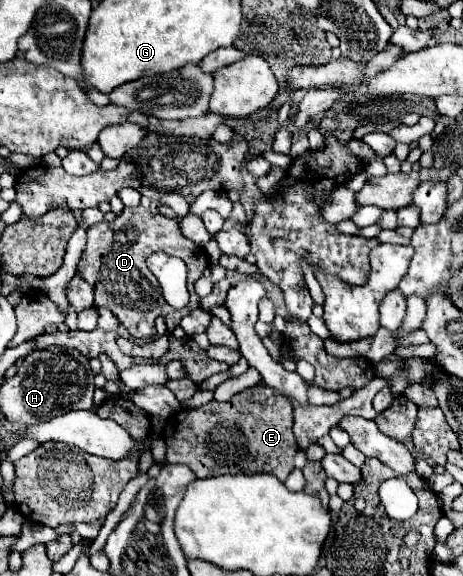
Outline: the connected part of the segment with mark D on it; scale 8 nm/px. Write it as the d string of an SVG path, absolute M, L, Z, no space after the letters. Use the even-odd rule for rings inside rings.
M137 206L137 208L125 208L113 222L103 220L87 230L87 246L81 254L77 272L87 284L93 286L97 308L109 308L119 318L119 322L123 322L131 330L135 338L151 338L155 336L155 318L159 314L165 314L167 330L171 332L181 322L183 316L199 308L199 296L193 284L201 278L207 266L209 260L205 250L183 236L177 218L153 214L151 210ZM155 250L165 250L167 254L183 258L183 262L189 268L191 302L183 310L175 310L163 300L159 292L159 282L145 266L145 258Z

